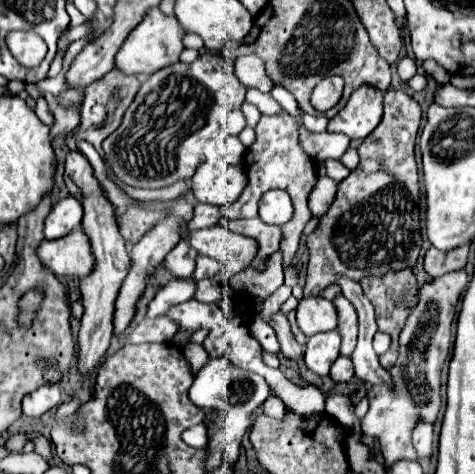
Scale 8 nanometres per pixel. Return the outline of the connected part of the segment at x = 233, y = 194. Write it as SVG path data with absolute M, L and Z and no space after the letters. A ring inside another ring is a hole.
M206 160L192 176L192 194L198 202L230 206L246 188L244 172L238 166Z

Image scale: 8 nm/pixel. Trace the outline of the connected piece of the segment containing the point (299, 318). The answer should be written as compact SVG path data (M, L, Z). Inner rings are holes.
M322 296L302 298L296 308L296 322L306 336L336 328L336 308Z

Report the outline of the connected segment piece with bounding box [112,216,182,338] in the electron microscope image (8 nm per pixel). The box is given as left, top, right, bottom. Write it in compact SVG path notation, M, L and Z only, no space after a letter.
M168 216L164 218L162 222L158 222L132 250L130 250L130 260L132 260L132 268L128 272L128 276L124 278L122 286L120 286L120 294L116 296L116 302L114 302L114 318L112 318L112 324L114 324L114 336L118 338L126 328L128 324L132 322L134 314L136 314L136 304L140 300L140 296L144 294L146 286L148 286L148 278L150 274L164 262L166 254L170 252L170 248L174 248L178 242L180 242L180 224L182 222L176 222L174 216Z

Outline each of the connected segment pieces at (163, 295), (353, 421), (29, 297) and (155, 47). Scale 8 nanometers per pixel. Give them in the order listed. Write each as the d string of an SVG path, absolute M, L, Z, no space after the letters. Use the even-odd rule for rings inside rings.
M174 278L166 286L162 286L154 300L148 306L146 318L158 318L162 316L170 306L182 304L186 300L192 300L196 292L196 280L194 278Z
M344 394L328 396L326 398L326 412L330 416L334 416L342 426L346 426L350 430L350 434L356 434L356 436L364 434L362 428L360 428L360 420L356 418L354 406L352 406L348 396L344 396Z
M38 290L26 292L26 296L24 296L22 302L20 302L20 308L22 308L20 324L22 324L22 326L30 326L30 324L32 324L34 314L36 314L36 308L40 306L40 300L42 300L42 294L40 294Z
M152 8L144 16L144 20L124 40L122 48L116 54L116 68L128 76L132 76L132 74L134 76L138 74L140 78L150 76L152 72L166 68L172 62L178 62L178 56L184 50L182 36L184 36L184 30L180 28L180 24L176 24L174 16L164 16L158 8Z

